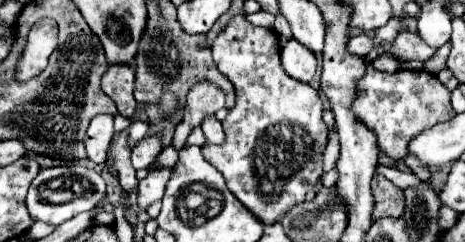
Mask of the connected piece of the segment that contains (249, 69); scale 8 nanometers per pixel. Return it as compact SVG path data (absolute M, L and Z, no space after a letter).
M234 16L228 26L212 42L214 62L218 70L234 84L236 106L228 112L222 126L226 132L224 146L206 144L202 156L222 172L228 190L260 218L264 224L278 222L292 206L304 202L306 192L310 192L318 178L322 176L322 152L328 144L328 128L322 120L322 100L318 92L300 80L294 80L282 70L278 34L250 24L244 16Z

